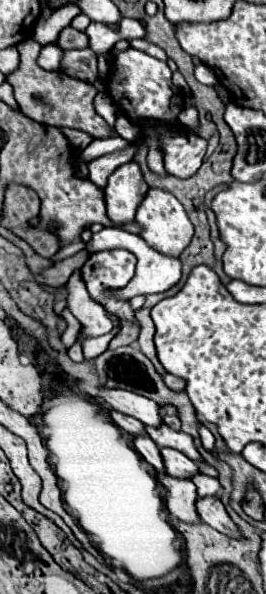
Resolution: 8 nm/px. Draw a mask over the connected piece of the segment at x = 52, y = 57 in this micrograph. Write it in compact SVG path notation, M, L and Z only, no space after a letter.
M48 44L48 46L42 46L40 50L40 56L38 56L38 64L40 68L46 68L46 70L56 70L60 68L60 60L64 56L64 50L58 48L58 44Z

